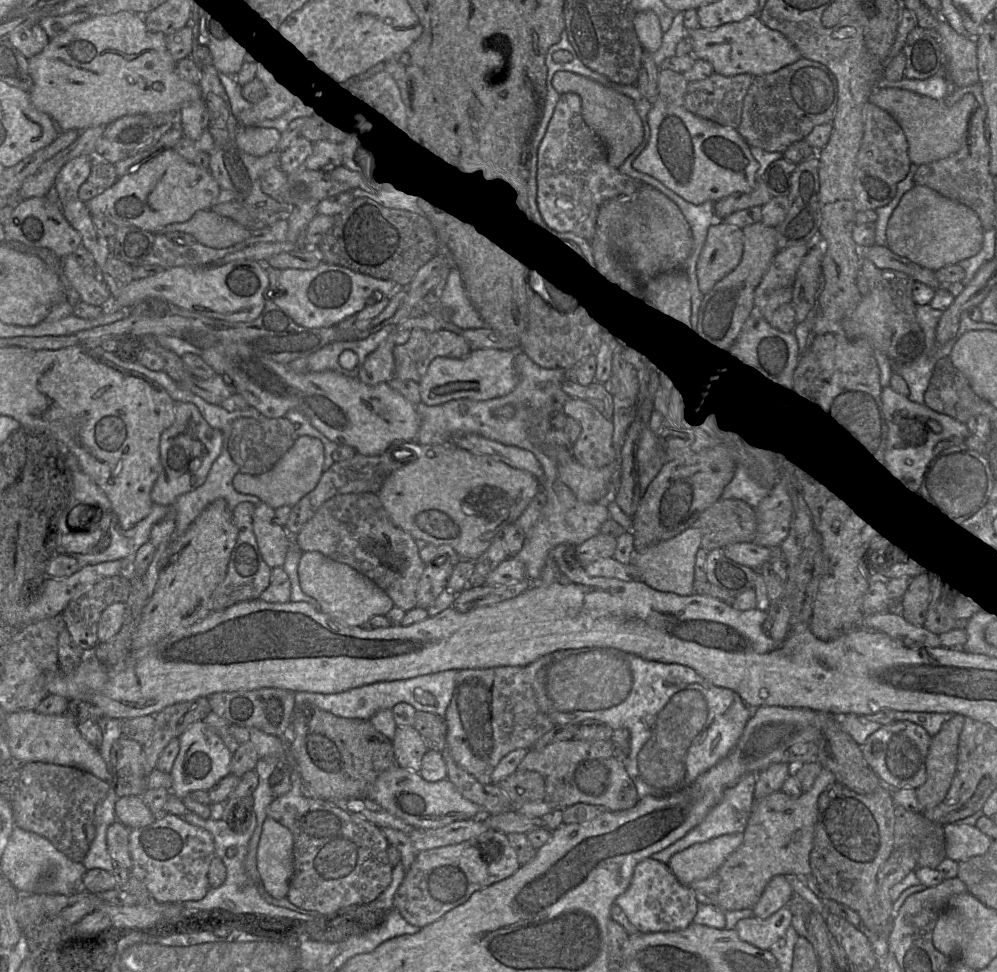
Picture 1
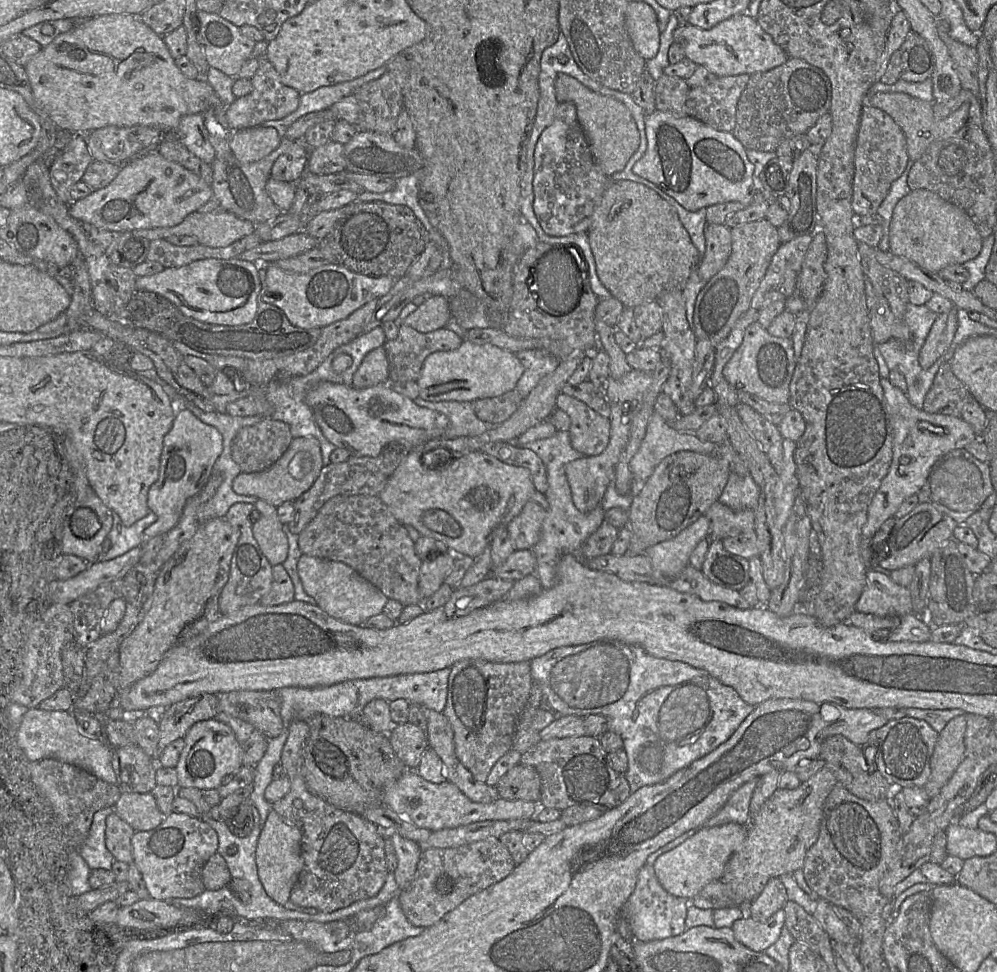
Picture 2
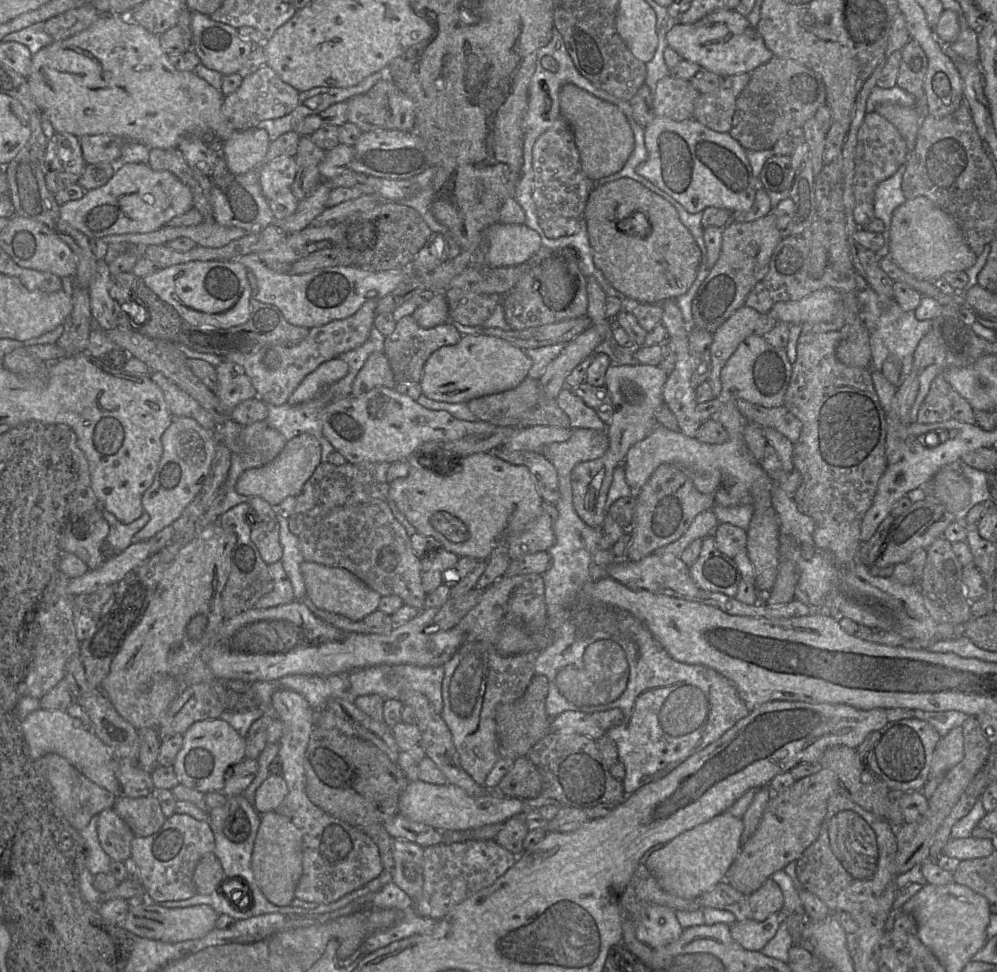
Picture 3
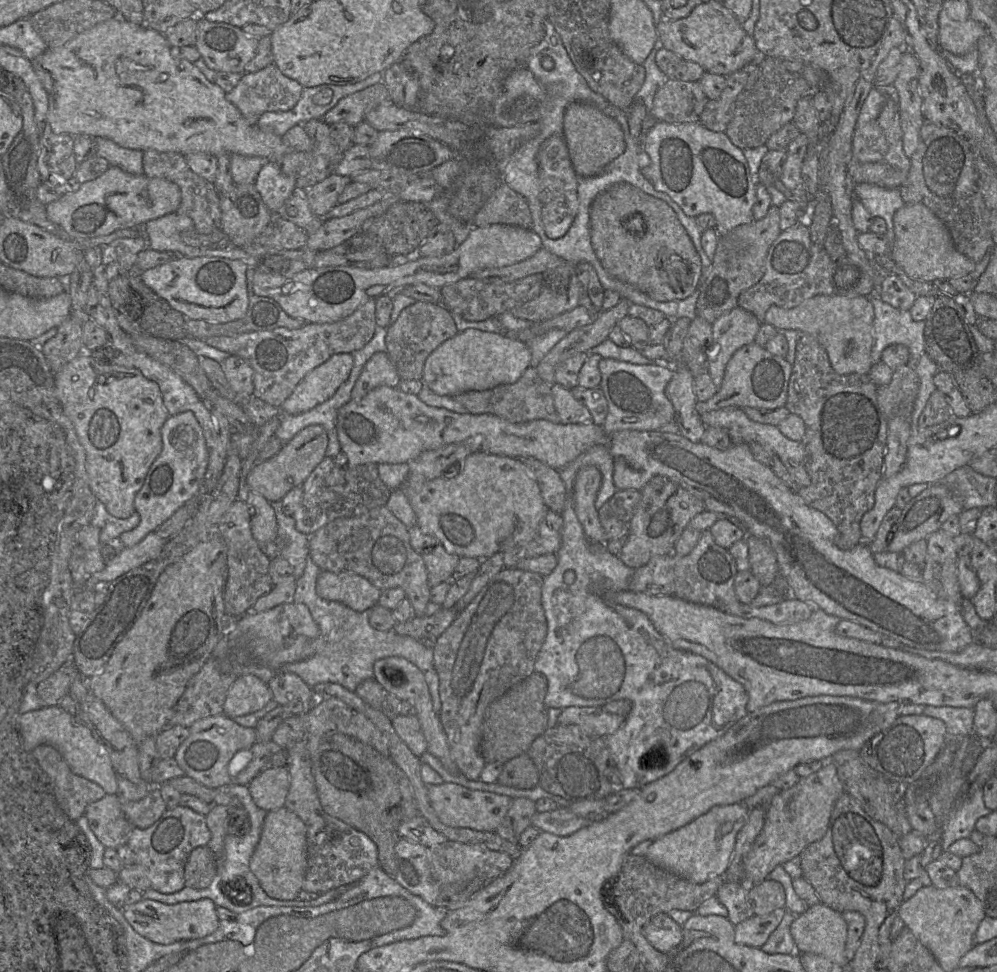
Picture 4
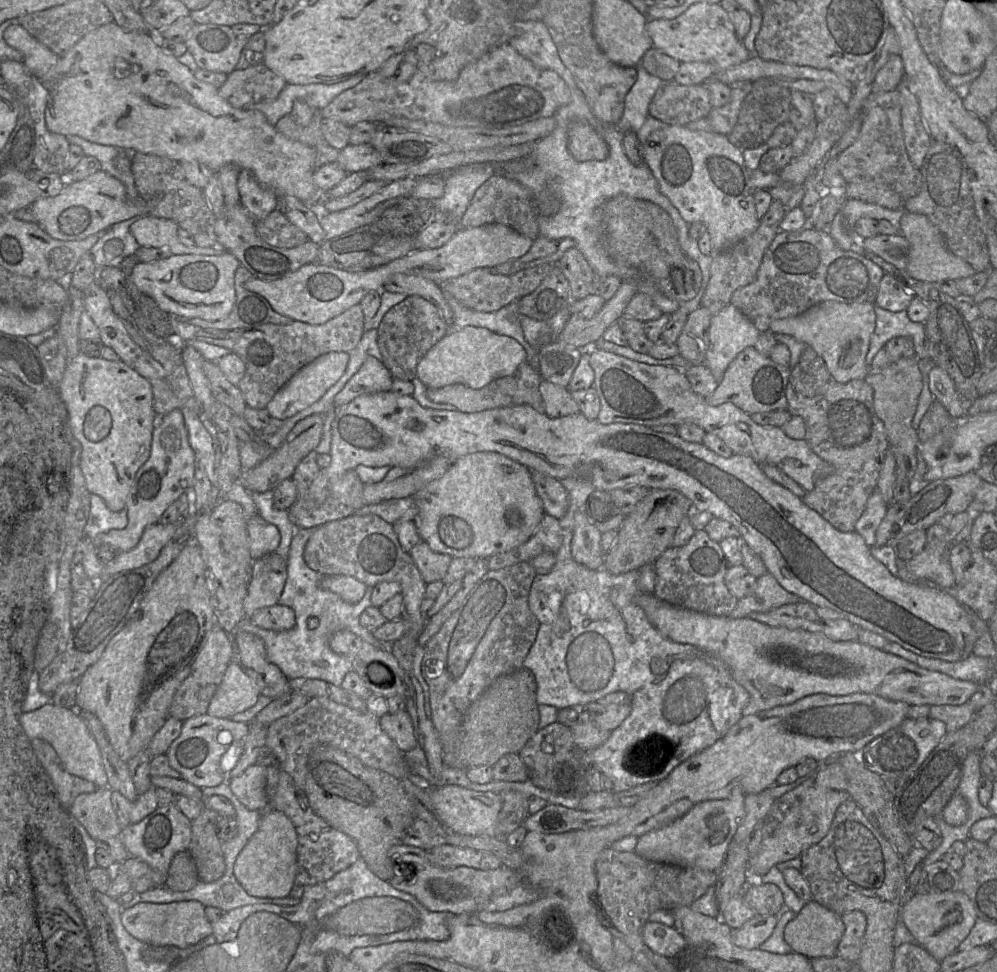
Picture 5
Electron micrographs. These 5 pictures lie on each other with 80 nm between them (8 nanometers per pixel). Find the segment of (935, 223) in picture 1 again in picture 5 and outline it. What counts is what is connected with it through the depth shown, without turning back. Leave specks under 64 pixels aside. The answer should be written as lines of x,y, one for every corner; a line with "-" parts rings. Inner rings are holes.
905,211
899,220
899,234
909,242
906,272
911,278
923,282
956,281
975,273
970,264
948,249
940,230
925,215

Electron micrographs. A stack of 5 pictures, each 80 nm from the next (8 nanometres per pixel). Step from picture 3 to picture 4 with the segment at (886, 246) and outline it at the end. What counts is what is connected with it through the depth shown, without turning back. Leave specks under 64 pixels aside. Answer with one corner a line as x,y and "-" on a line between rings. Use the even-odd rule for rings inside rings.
869,183
856,184
854,199
859,200
873,218
881,217
885,220
886,237
892,252
895,236
893,217
895,212
905,205
900,189
885,188

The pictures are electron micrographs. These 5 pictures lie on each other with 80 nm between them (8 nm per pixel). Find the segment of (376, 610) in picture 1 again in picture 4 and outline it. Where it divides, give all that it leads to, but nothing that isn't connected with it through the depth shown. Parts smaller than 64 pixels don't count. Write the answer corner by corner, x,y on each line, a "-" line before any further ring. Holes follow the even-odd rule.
325,570
317,578
316,592
325,600
340,602
358,612
379,605
381,594
377,587
360,575

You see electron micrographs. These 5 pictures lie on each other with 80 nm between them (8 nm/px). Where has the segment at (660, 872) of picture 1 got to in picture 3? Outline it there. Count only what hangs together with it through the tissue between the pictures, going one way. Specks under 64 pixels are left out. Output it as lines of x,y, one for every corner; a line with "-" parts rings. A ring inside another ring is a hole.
650,904
642,910
637,927
637,938
652,947
661,948
680,938
683,933
676,910
659,904

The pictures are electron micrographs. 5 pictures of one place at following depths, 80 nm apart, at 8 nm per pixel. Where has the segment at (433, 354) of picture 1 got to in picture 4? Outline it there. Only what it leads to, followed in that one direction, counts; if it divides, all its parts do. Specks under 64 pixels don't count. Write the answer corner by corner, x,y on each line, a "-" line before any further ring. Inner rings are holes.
416,301
404,308
386,332
386,353
395,365
400,379
422,380
427,357
444,341
458,333
451,312
439,303

